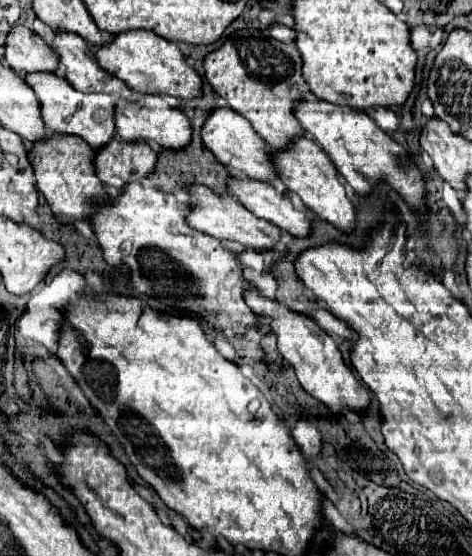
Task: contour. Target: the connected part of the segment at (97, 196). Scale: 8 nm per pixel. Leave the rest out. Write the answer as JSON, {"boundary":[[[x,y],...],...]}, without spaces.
{"boundary":[[[50,134],[44,140],[38,140],[28,150],[30,164],[34,168],[34,178],[38,190],[46,196],[48,204],[54,208],[54,214],[60,222],[70,224],[72,220],[88,220],[94,204],[102,204],[106,190],[94,174],[92,152],[82,138],[72,134]]]}

